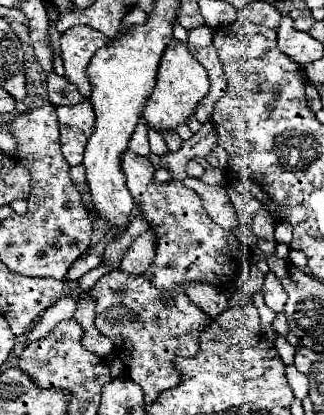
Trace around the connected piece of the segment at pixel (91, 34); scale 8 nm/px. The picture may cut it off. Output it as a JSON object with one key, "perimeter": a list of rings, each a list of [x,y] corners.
{"perimeter":[[[75,25],[61,35],[65,79],[71,81],[85,97],[91,95],[91,81],[87,81],[87,65],[95,51],[103,45],[111,45],[111,39],[87,25]]]}

